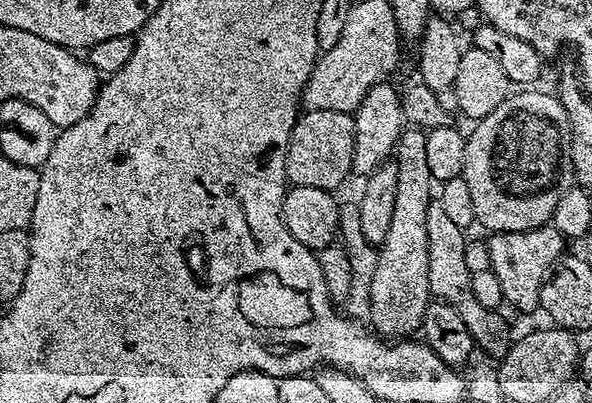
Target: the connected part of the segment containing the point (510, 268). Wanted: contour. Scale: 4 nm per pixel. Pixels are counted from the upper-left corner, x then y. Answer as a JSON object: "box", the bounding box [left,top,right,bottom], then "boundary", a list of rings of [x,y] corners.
{"box":[486,226,565,310],"boundary":[[[538,226],[521,232],[495,232],[486,239],[490,270],[501,284],[503,301],[519,310],[535,310],[545,275],[565,253],[565,239],[556,226]]]}

